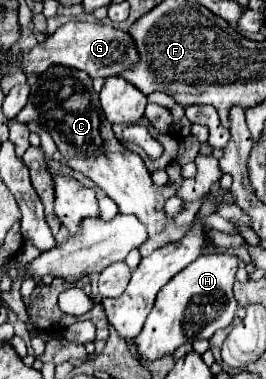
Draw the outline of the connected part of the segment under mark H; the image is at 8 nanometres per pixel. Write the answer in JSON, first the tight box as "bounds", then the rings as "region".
{"bounds":[134,254,238,360],"region":[[[208,254],[196,258],[190,266],[186,266],[178,276],[174,276],[162,292],[158,292],[158,300],[146,318],[142,332],[134,338],[136,354],[142,360],[158,360],[166,354],[174,354],[174,350],[186,342],[194,340],[210,340],[212,334],[220,328],[232,324],[238,302],[232,294],[234,274],[236,274],[238,258],[228,254]]]}

